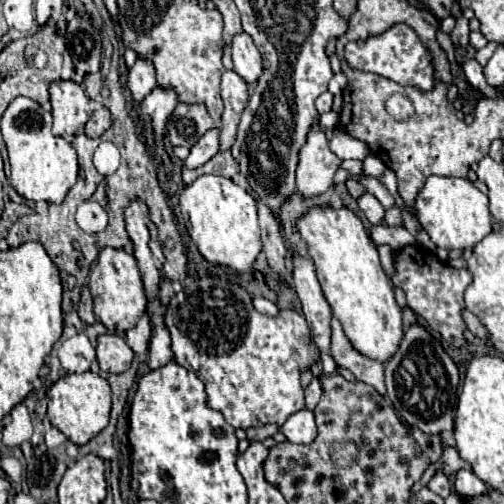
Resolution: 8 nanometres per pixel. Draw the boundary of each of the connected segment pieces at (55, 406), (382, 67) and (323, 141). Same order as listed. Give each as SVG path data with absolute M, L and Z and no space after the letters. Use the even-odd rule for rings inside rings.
M93 372L67 374L51 386L51 390L47 392L47 398L49 398L47 416L51 424L59 428L77 446L95 438L109 424L111 388L109 388L109 382L99 374L93 374Z
M395 24L393 28L389 28L387 32L383 32L379 36L349 42L345 46L345 58L353 68L363 70L363 72L375 72L401 86L415 86L419 90L431 90L435 84L431 54L421 44L421 40L413 32L413 28L409 28L407 24Z
M315 126L305 146L299 152L299 164L297 164L297 192L301 198L309 200L313 196L319 196L329 190L333 184L333 176L337 168L341 166L341 158L337 158L329 150L329 142L319 126Z

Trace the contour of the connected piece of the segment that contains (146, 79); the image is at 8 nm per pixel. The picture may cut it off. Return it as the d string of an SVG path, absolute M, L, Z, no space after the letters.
M137 58L135 66L129 70L129 80L127 80L127 86L133 94L133 98L137 102L143 102L147 94L151 94L151 90L157 86L155 82L155 70L153 70L153 64L149 60L143 60L143 58Z

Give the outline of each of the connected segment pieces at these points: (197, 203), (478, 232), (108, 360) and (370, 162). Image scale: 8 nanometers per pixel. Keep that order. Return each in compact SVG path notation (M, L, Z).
M205 174L183 188L179 194L179 208L191 240L207 262L229 266L235 272L251 270L261 252L261 234L257 224L257 202L247 190L229 178Z
M429 176L415 202L417 218L431 242L445 250L467 250L491 234L493 218L489 212L489 198L479 192L467 178Z
M103 334L97 338L97 360L103 372L121 374L125 372L133 362L133 350L127 346L127 342L119 336Z
M369 154L369 156L363 160L363 172L365 172L365 174L369 174L369 176L373 176L373 178L379 178L379 176L383 174L383 170L385 170L385 164L383 164L381 158L377 158L377 156Z

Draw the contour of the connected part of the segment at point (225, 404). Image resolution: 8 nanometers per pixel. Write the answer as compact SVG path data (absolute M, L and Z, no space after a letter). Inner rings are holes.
M201 278L171 298L165 312L165 326L171 332L175 362L191 368L201 378L207 392L207 406L219 410L227 424L245 430L269 422L281 426L291 414L305 408L299 374L319 360L319 350L313 346L309 324L295 310L279 310L277 316L259 314L251 304L251 296L239 284Z

